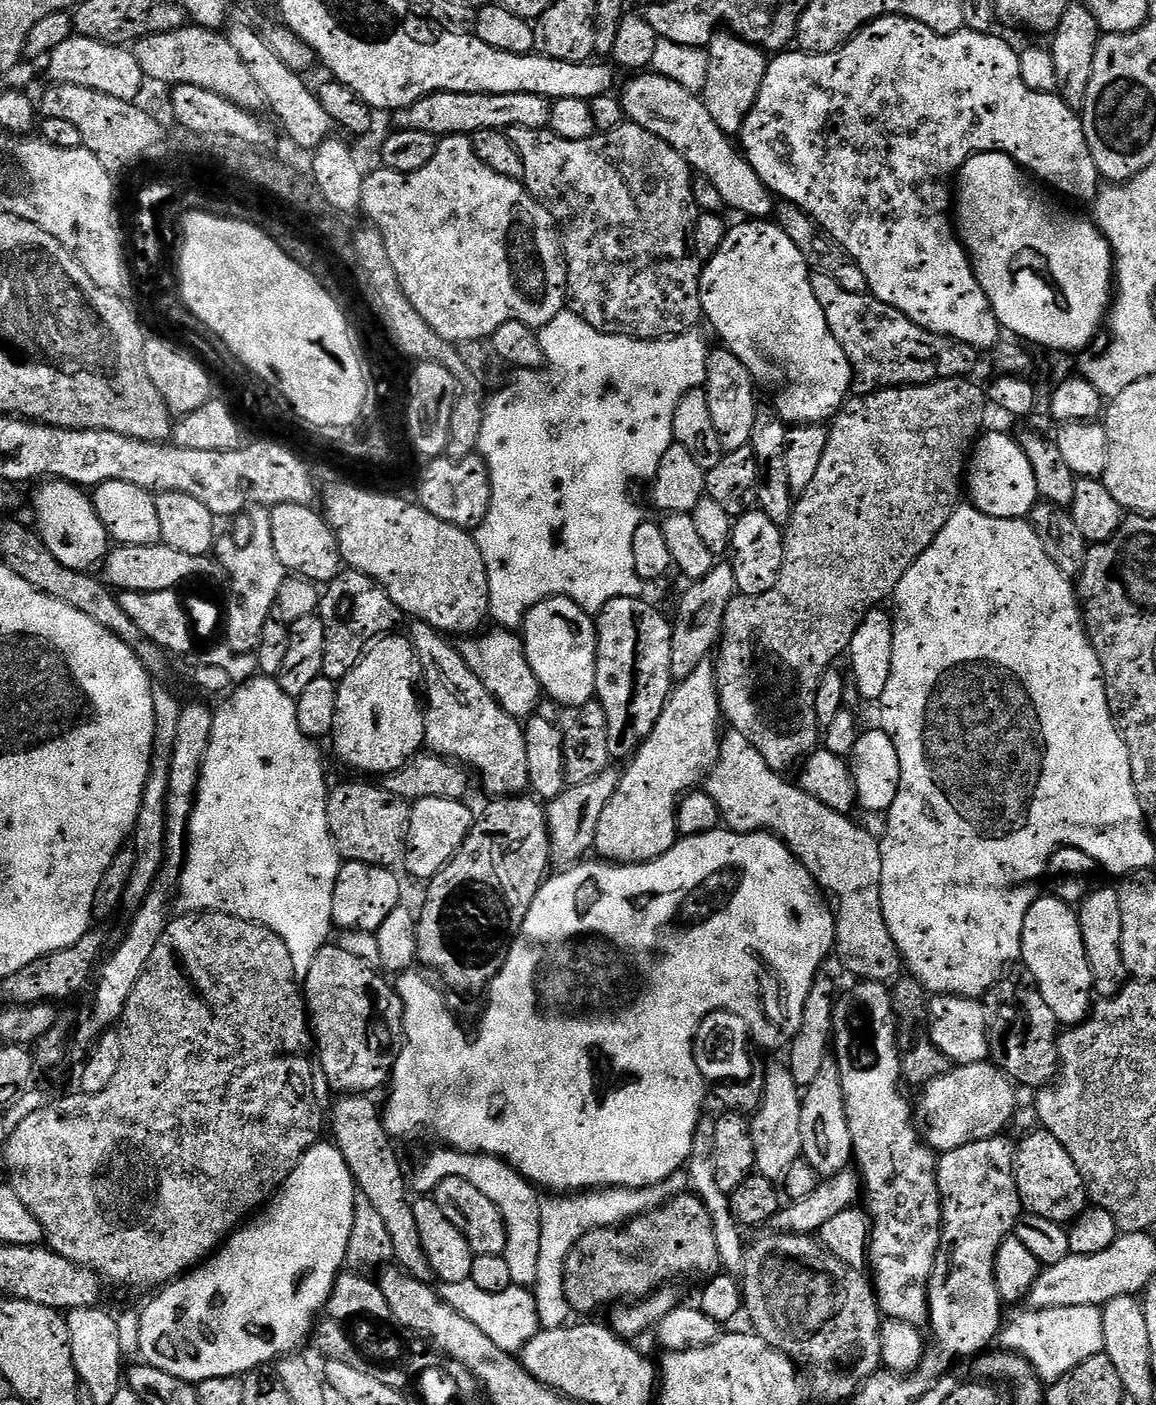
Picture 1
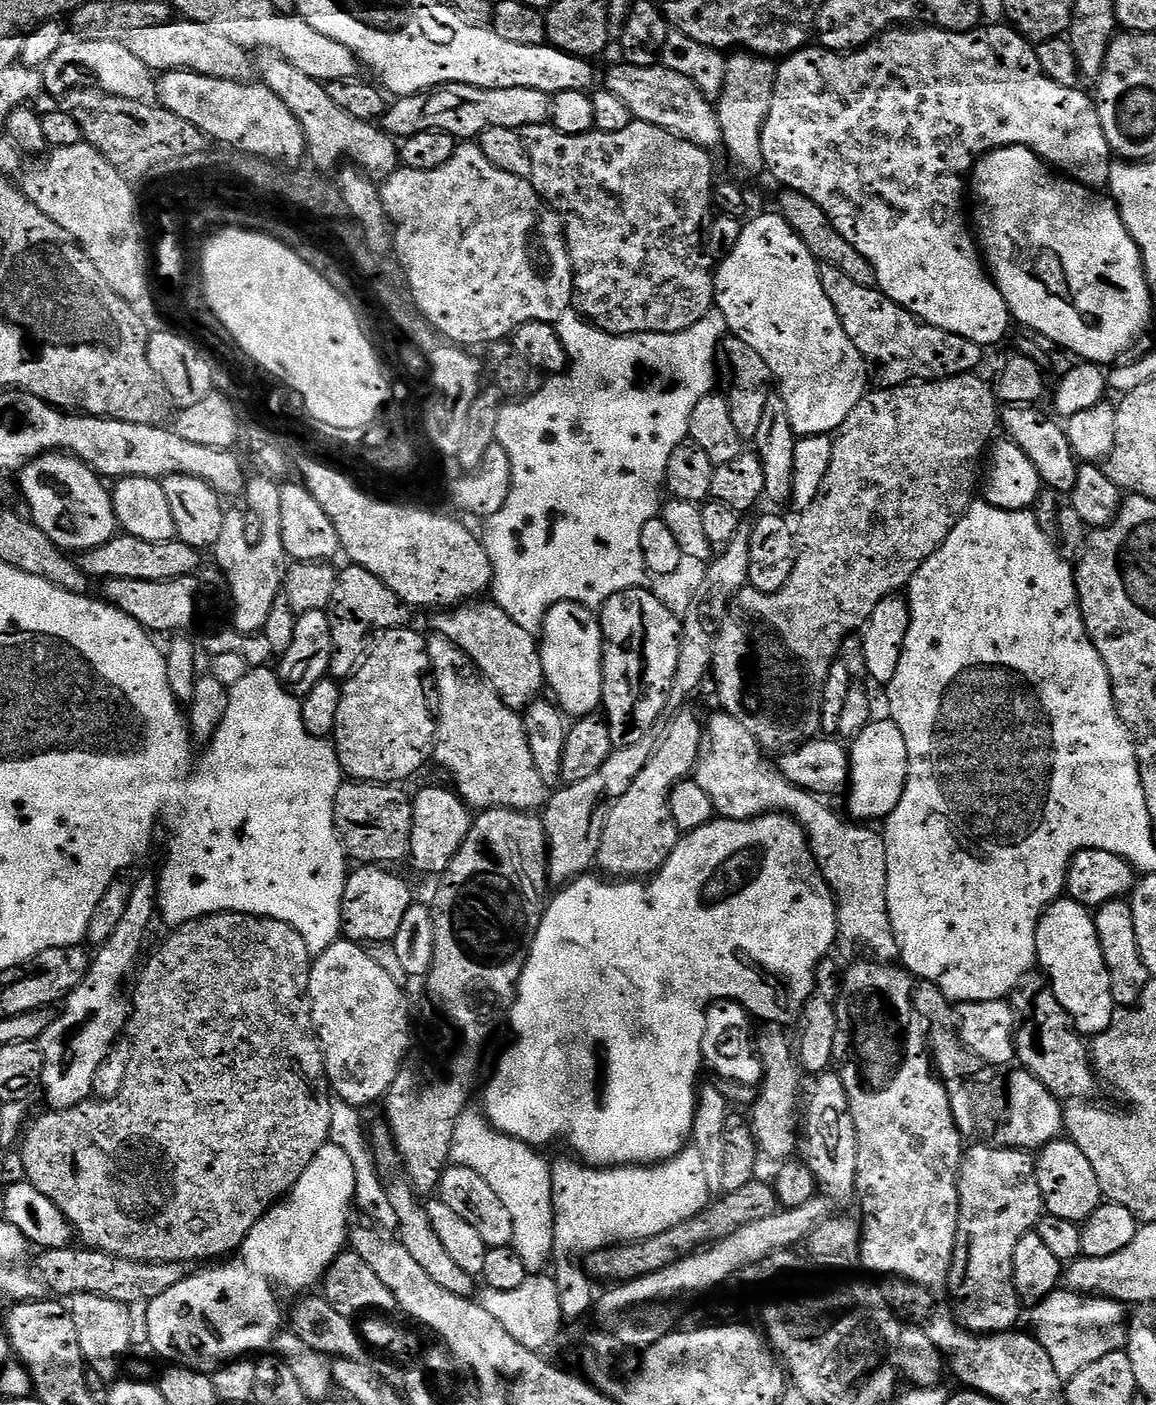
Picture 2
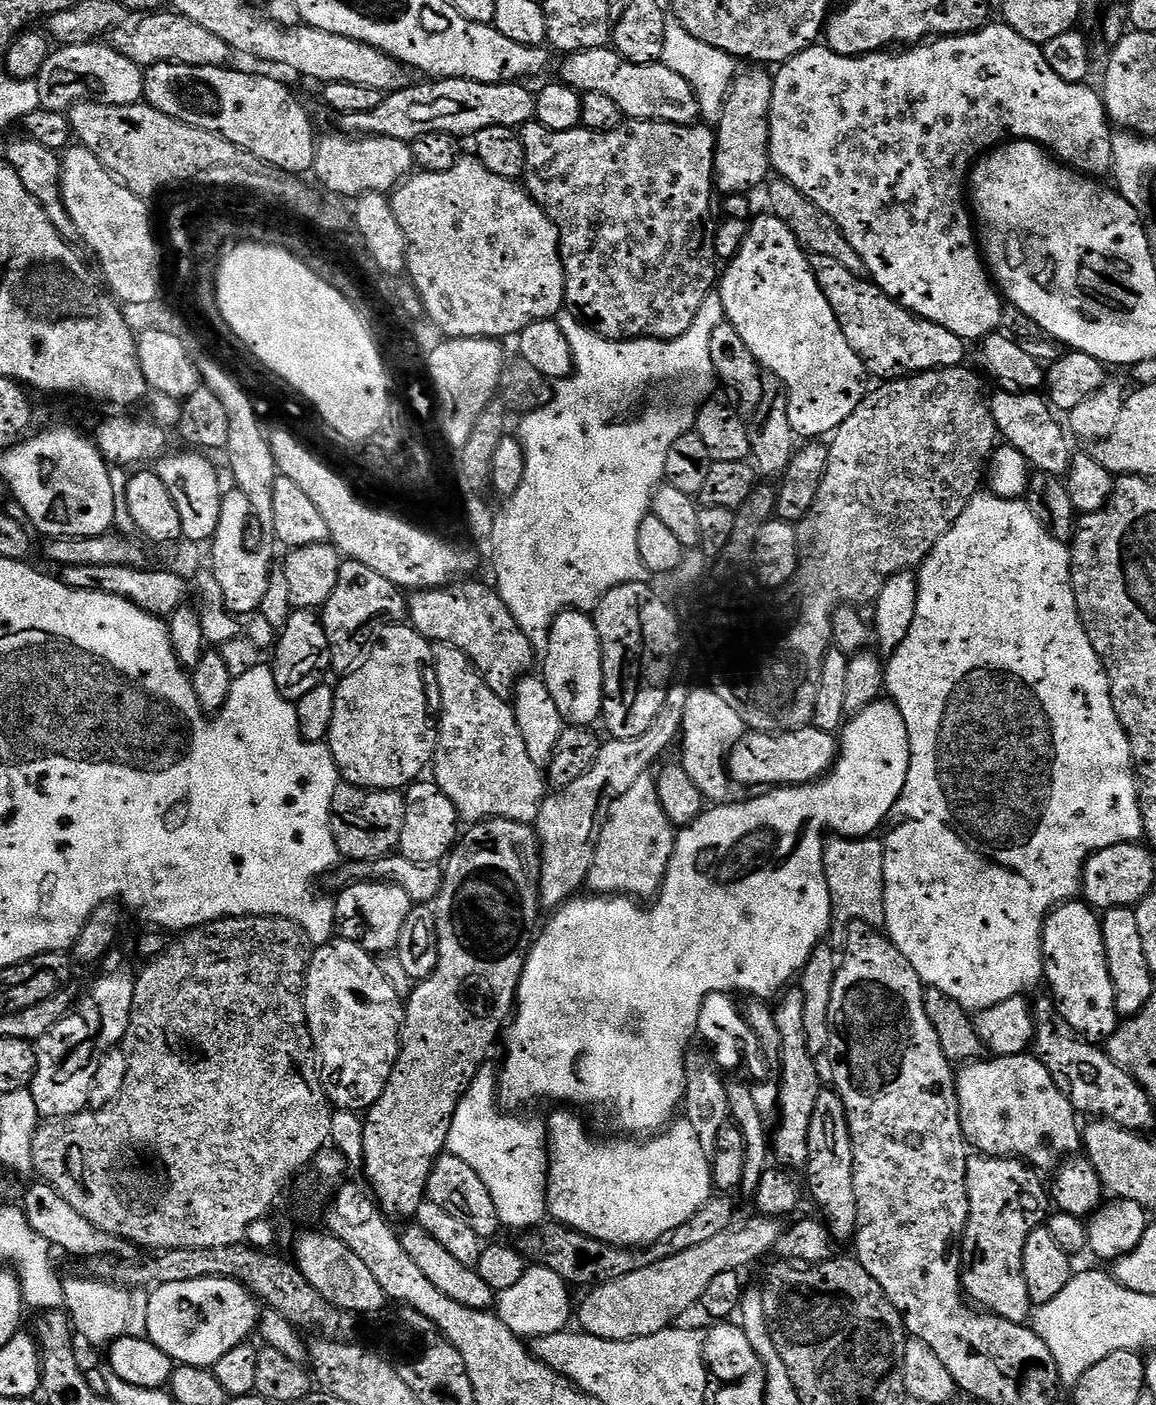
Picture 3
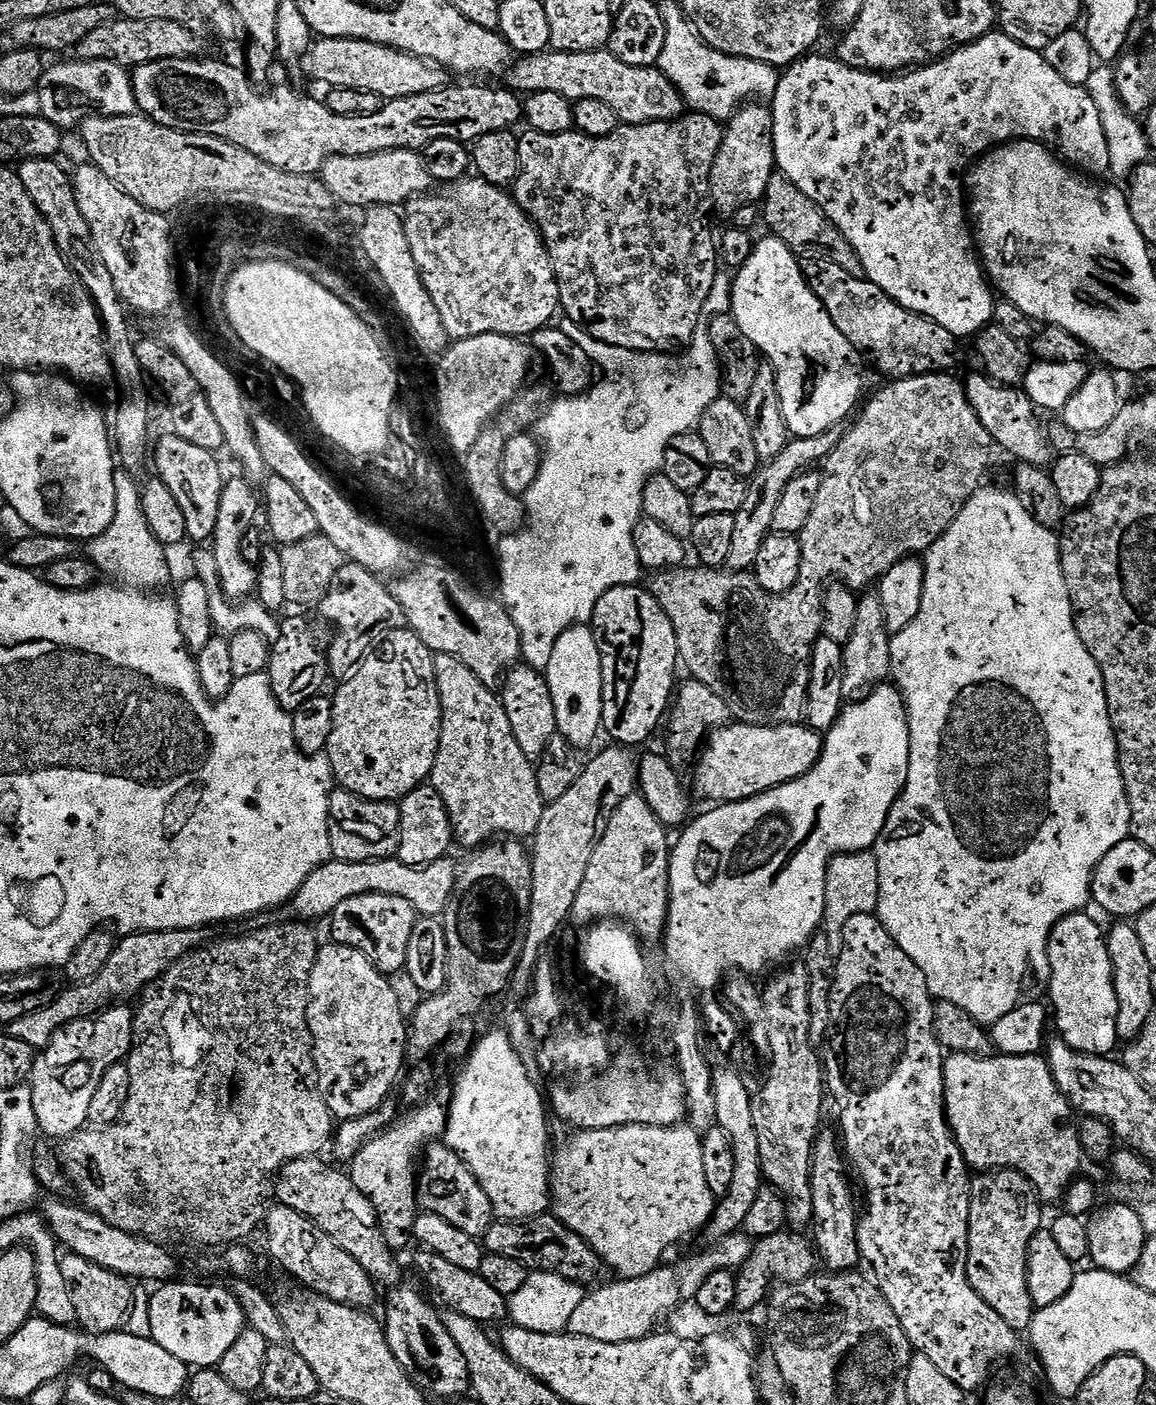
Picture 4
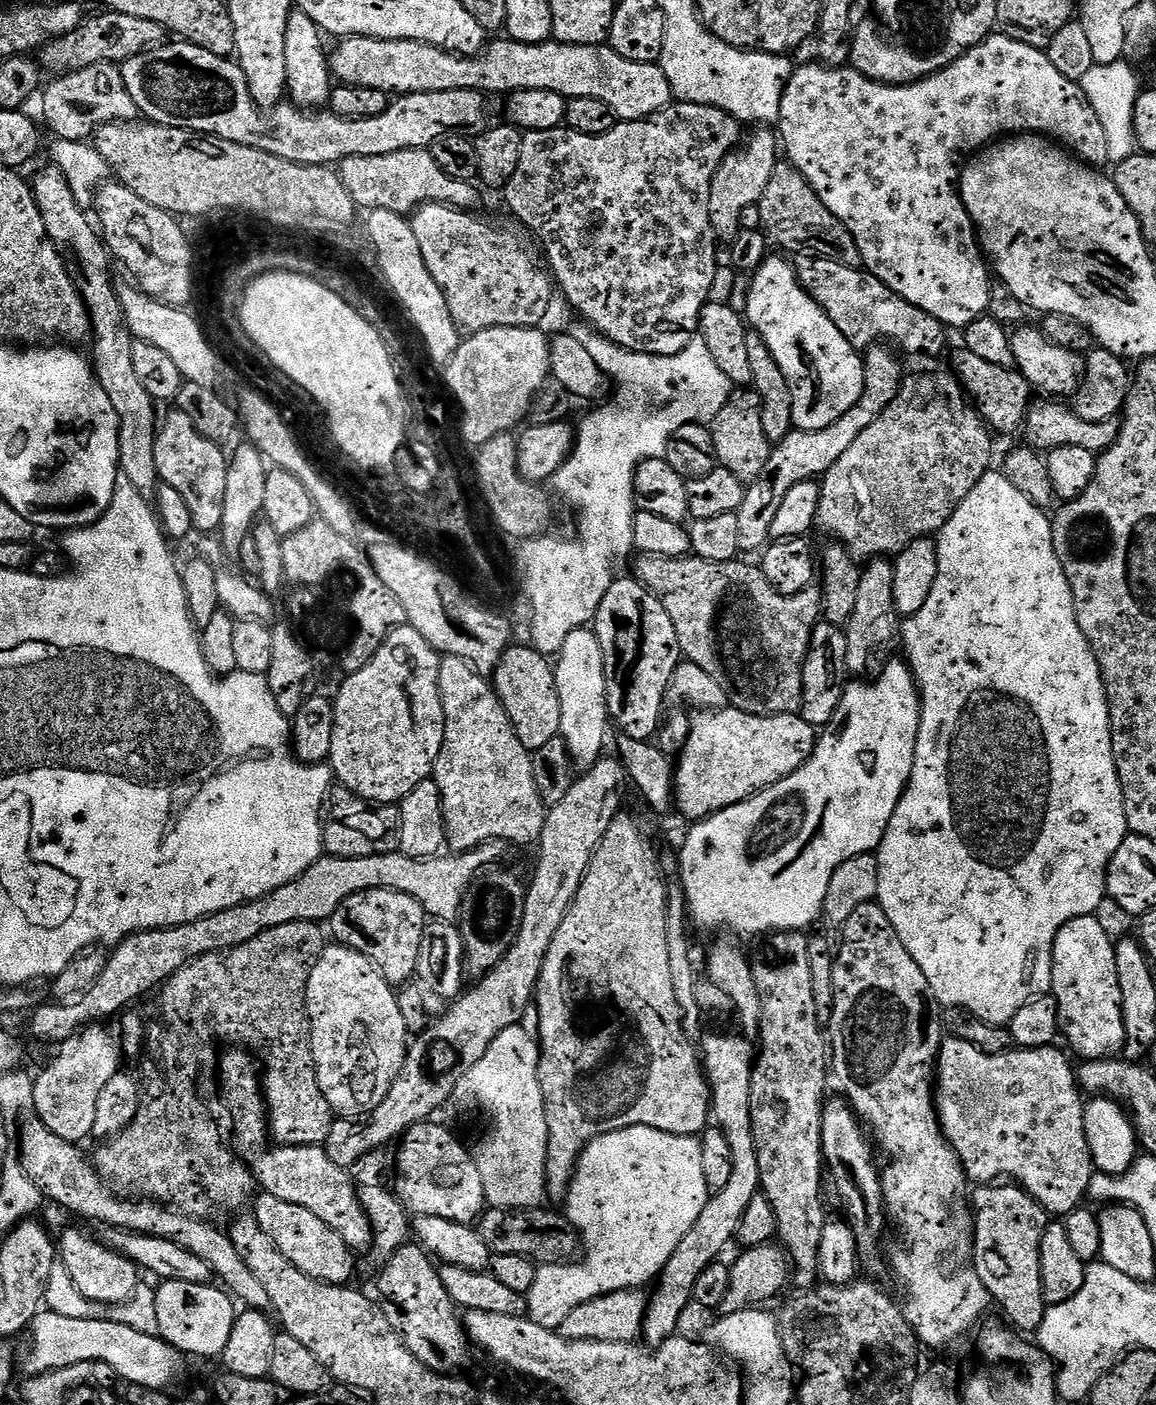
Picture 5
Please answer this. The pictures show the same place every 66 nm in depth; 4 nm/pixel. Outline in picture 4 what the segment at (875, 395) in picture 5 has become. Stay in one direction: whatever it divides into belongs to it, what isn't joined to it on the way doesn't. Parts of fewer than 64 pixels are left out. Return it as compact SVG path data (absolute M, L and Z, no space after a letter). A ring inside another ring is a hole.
M835 427L818 434L817 437L792 438L777 457L767 461L756 475L748 480L746 498L740 509L734 514L734 538L727 563L727 567L731 571L742 572L755 565L758 550L762 550L762 542L773 531L774 510L777 509L779 499L782 498L787 484L797 476L797 473L802 473L827 460L828 455L834 450L834 446L838 446L841 435L841 429Z

